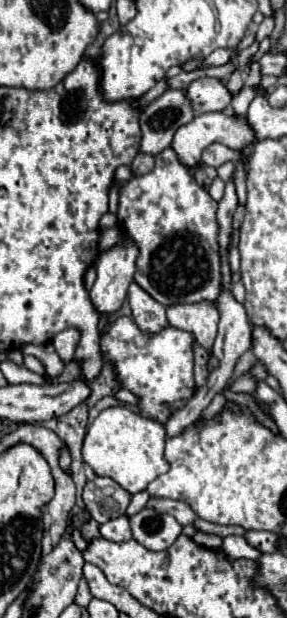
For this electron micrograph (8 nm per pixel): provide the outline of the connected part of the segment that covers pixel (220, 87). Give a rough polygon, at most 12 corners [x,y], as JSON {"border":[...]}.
{"border":[[223,80],[187,86],[195,112],[225,110],[233,94]]}

